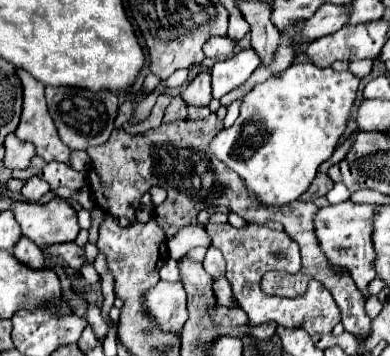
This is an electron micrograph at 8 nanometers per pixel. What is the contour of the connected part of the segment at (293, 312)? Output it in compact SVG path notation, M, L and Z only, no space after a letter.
M209 222L207 234L211 236L211 246L219 248L227 260L227 280L231 282L233 296L237 304L249 314L251 326L263 324L263 322L277 322L283 326L299 326L313 334L329 334L337 322L341 322L341 310L335 304L331 292L317 280L309 282L309 288L299 298L283 298L283 296L269 296L261 290L261 278L269 270L283 270L283 272L299 272L301 270L301 256L299 256L299 244L289 238L285 230L271 230L269 226L259 224L247 224L245 228L233 228L227 224L213 224Z

